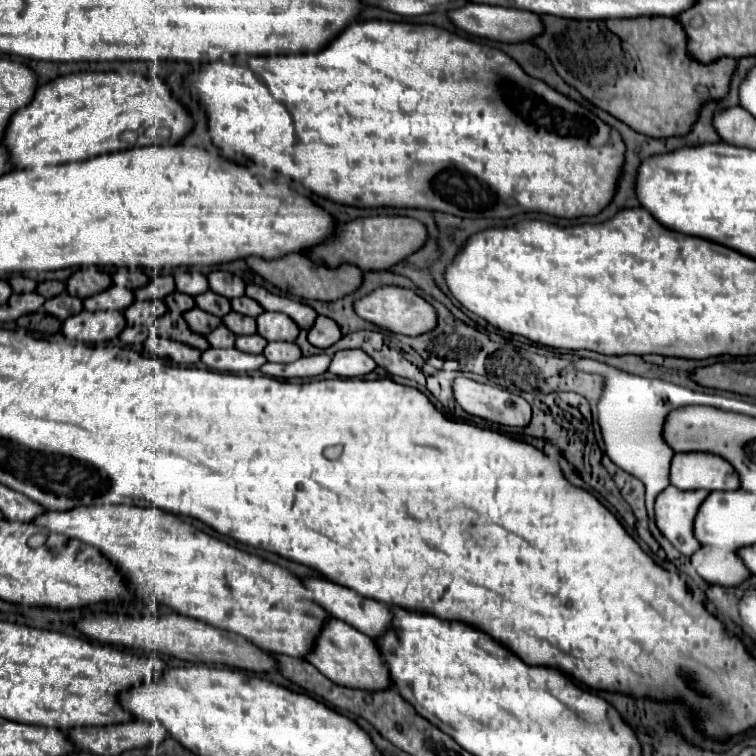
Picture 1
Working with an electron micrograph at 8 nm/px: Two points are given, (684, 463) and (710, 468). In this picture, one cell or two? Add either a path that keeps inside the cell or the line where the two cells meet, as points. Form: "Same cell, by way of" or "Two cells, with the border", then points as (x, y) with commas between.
Same cell, by way of (697, 462)

